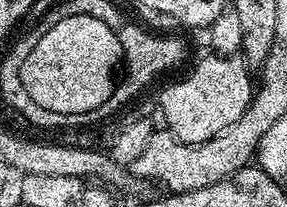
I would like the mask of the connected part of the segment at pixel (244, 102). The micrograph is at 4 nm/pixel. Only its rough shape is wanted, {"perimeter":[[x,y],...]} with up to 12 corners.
{"perimeter":[[208,54],[159,96],[166,131],[200,144],[251,105],[242,55]]}

